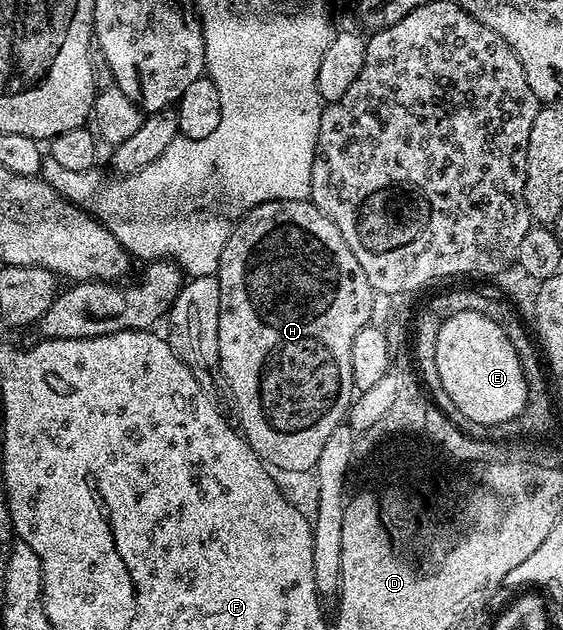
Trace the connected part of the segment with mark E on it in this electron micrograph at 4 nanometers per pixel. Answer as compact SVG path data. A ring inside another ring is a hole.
M457 311L457 315L452 317L444 317L441 323L441 331L437 331L437 372L441 375L441 383L445 387L445 391L449 391L449 399L453 399L453 403L457 403L457 411L462 411L464 415L469 415L469 419L474 419L482 425L507 425L516 419L519 419L523 413L523 408L527 403L526 379L523 374L523 367L519 362L517 351L513 349L513 344L507 338L507 333L493 319L489 319L485 315L477 311Z

